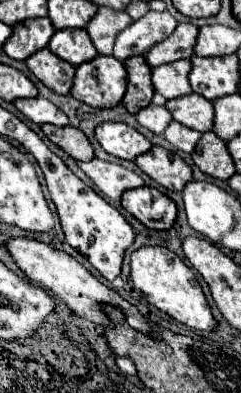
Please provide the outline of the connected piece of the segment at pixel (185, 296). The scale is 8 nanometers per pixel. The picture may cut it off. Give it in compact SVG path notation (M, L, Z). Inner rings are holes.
M145 245L137 249L131 255L131 281L133 281L133 287L139 293L143 293L151 305L167 313L169 317L177 319L179 323L191 329L201 329L201 331L215 329L211 309L207 307L205 295L201 291L201 285L195 273L173 251L159 245Z

